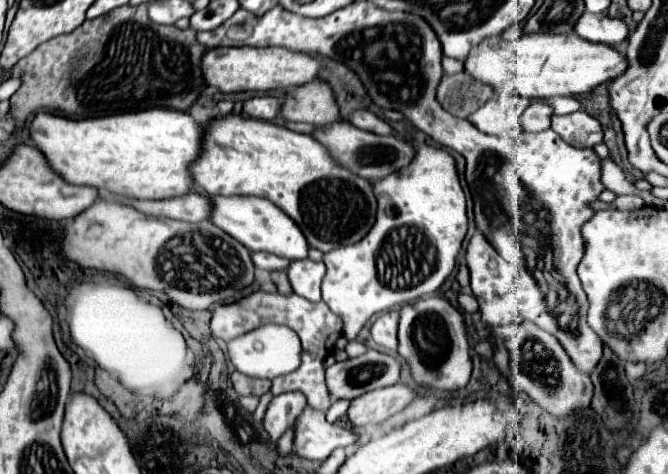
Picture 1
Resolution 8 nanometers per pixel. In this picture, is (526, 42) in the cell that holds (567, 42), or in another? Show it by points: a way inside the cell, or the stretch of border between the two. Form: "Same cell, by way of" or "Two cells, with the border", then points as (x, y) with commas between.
Same cell, by way of (549, 49)

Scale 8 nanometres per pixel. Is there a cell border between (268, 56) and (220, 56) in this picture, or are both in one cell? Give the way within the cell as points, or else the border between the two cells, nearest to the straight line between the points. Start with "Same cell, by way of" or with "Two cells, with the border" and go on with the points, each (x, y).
Same cell, by way of (243, 59)

